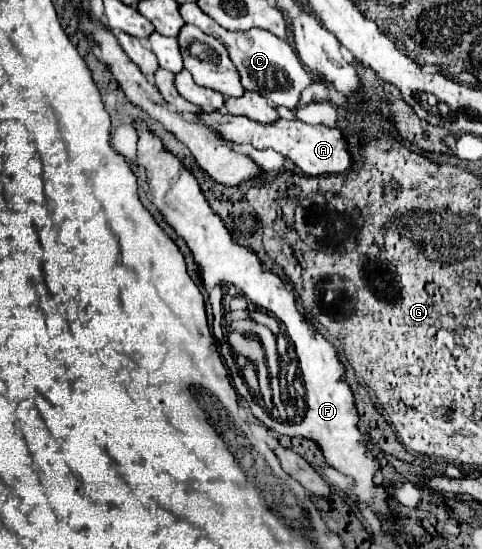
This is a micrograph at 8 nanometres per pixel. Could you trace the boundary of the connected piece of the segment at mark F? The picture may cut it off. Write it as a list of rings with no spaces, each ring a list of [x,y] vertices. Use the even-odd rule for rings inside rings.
[[[136,120],[134,122],[134,130],[138,134],[136,164],[146,170],[152,202],[156,204],[158,212],[162,214],[162,220],[170,228],[174,228],[174,232],[190,248],[194,260],[198,260],[198,270],[200,270],[204,288],[208,292],[209,302],[214,315],[213,335],[218,340],[218,344],[220,344],[220,354],[224,356],[224,362],[226,362],[226,366],[230,370],[234,388],[248,402],[252,414],[262,424],[266,424],[270,430],[276,430],[276,432],[280,432],[284,436],[302,436],[302,438],[308,438],[308,440],[316,442],[320,446],[322,454],[324,454],[326,464],[336,468],[340,474],[352,478],[352,482],[354,482],[352,484],[352,492],[358,498],[358,502],[366,504],[382,524],[396,524],[398,516],[392,514],[388,486],[374,482],[374,476],[380,472],[380,462],[378,462],[378,458],[368,458],[366,436],[358,430],[360,414],[358,414],[356,404],[354,404],[354,392],[352,392],[352,388],[344,380],[344,368],[342,368],[342,362],[338,358],[338,352],[336,352],[334,344],[328,342],[322,334],[318,334],[314,330],[314,326],[298,312],[296,298],[294,298],[292,290],[286,288],[282,278],[272,274],[272,272],[266,272],[262,268],[262,262],[254,254],[254,250],[240,246],[232,238],[232,234],[228,232],[228,228],[224,226],[220,216],[206,202],[206,198],[204,198],[204,194],[202,194],[194,174],[190,174],[190,170],[182,162],[178,162],[178,158],[172,152],[168,152],[162,146],[160,138],[150,132],[148,124],[144,120]],[[226,284],[232,284],[232,286],[240,288],[240,292],[250,302],[254,302],[258,308],[266,310],[268,314],[272,314],[276,320],[280,320],[286,326],[286,334],[288,334],[288,338],[294,344],[294,350],[298,354],[302,382],[304,382],[304,388],[306,388],[306,410],[304,412],[296,412],[296,416],[292,420],[286,420],[286,422],[274,420],[254,400],[248,384],[242,378],[242,372],[240,372],[238,364],[234,362],[232,346],[228,344],[223,331],[224,310],[222,296],[224,296],[224,290],[222,290],[222,286],[226,286]]]

